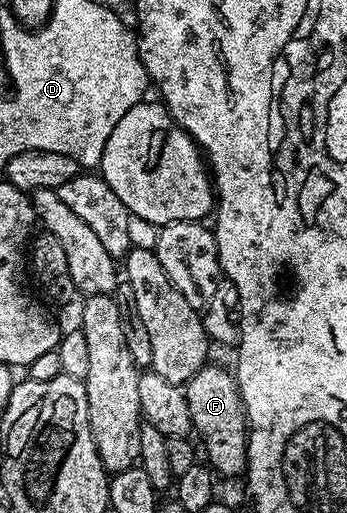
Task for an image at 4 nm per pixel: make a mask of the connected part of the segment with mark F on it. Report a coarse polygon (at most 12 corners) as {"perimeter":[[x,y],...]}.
{"perimeter":[[202,366],[184,383],[208,465],[246,473],[249,436],[236,377]]}

